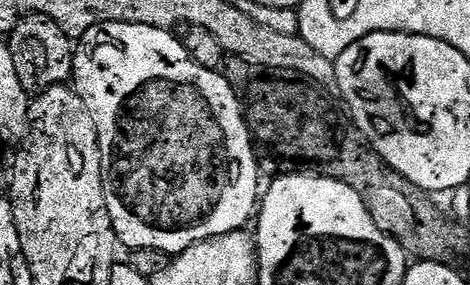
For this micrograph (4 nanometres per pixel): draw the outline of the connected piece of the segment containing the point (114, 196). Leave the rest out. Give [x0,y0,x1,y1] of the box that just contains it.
[72,21,262,255]

